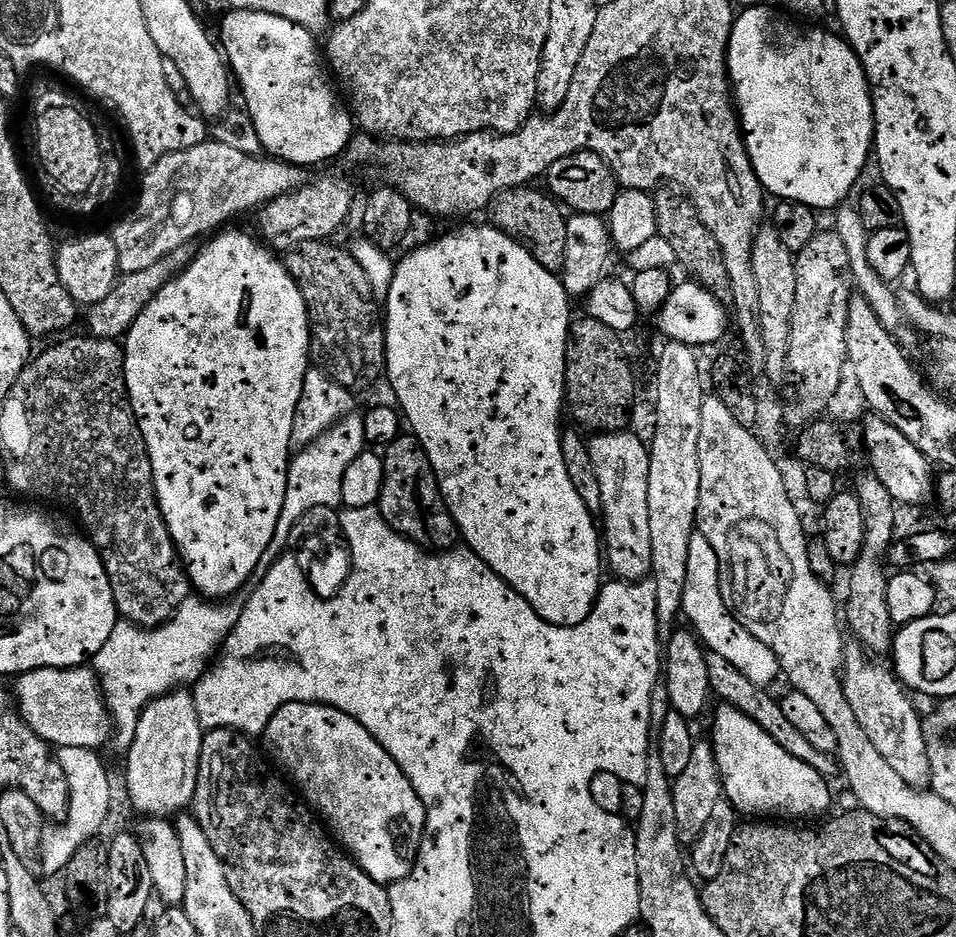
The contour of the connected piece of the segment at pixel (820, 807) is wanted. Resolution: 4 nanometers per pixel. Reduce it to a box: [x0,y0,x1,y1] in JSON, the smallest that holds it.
[710,706,832,818]

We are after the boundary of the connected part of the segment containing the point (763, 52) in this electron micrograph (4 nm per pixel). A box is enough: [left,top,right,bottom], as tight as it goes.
[727,6,876,210]

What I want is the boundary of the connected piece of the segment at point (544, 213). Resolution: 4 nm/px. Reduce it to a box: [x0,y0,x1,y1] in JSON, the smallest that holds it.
[490,186,567,273]

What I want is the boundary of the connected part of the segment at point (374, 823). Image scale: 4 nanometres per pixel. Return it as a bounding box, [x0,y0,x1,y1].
[262,704,424,886]

